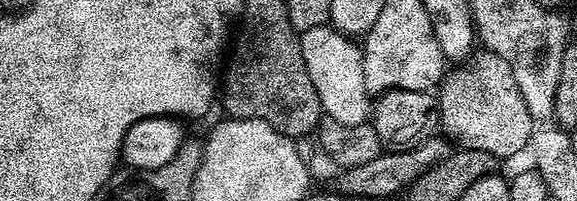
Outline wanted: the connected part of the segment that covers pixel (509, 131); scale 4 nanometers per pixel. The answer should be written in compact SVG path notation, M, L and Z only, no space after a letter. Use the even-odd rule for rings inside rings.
M479 49L466 61L452 67L455 68L452 71L450 68L444 74L437 88L442 134L448 140L458 144L460 148L469 151L481 149L481 153L489 153L494 159L500 161L506 161L510 155L515 155L518 151L526 152L531 141L531 118L529 117L529 109L525 105L525 97L521 97L521 89L517 89L513 69L509 69L509 61L497 57L497 53Z

